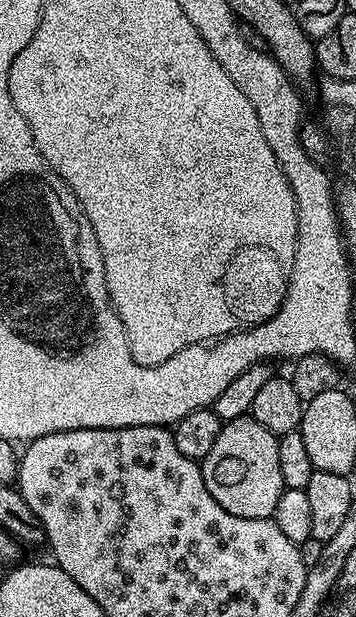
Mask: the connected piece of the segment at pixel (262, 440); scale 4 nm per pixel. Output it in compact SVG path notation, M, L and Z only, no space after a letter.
M250 414L226 421L221 434L217 434L217 442L213 442L213 450L209 450L209 454L201 462L203 485L222 508L229 510L229 514L237 518L266 520L274 517L277 498L281 498L284 490L281 466L277 459L278 445L279 437L265 430L265 426L261 426L261 422L257 422Z

